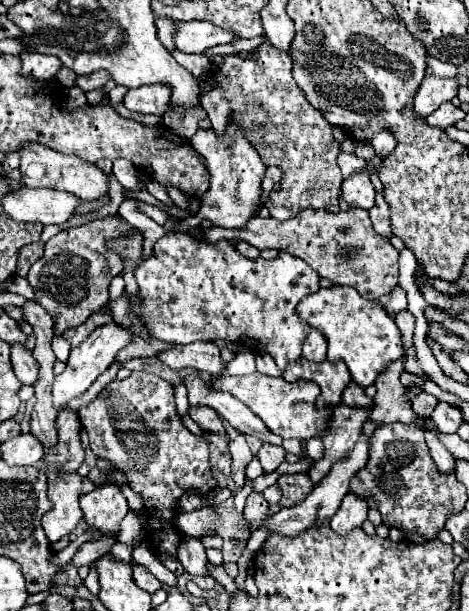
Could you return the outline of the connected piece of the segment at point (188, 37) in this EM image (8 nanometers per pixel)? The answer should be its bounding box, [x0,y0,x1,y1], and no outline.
[175,21,235,53]

